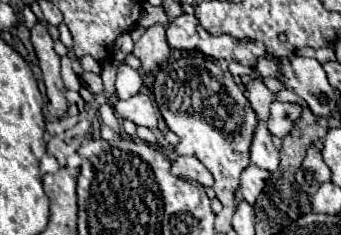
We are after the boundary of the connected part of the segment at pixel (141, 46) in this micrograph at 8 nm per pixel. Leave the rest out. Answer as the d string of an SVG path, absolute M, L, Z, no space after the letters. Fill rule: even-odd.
M154 24L136 42L132 54L142 62L146 72L152 72L170 56L170 50L172 48L166 42L166 28L162 24Z

